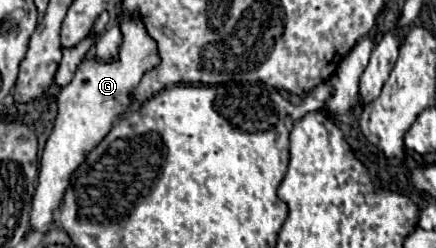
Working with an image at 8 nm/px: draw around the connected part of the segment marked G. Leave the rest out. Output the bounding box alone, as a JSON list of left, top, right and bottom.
[31,18,159,232]

